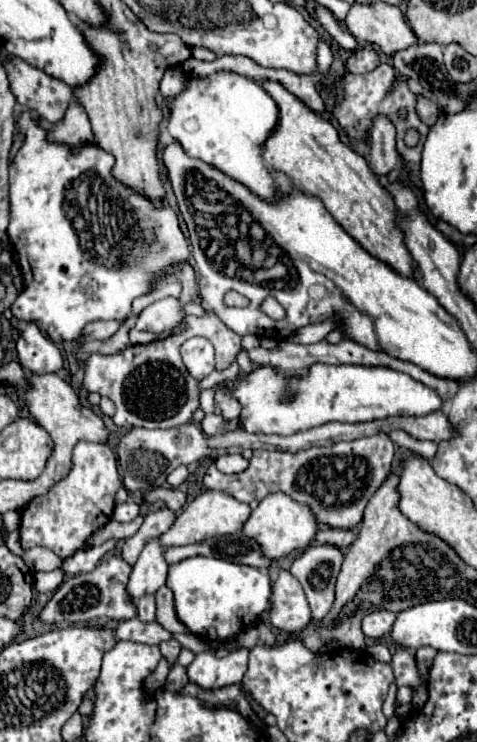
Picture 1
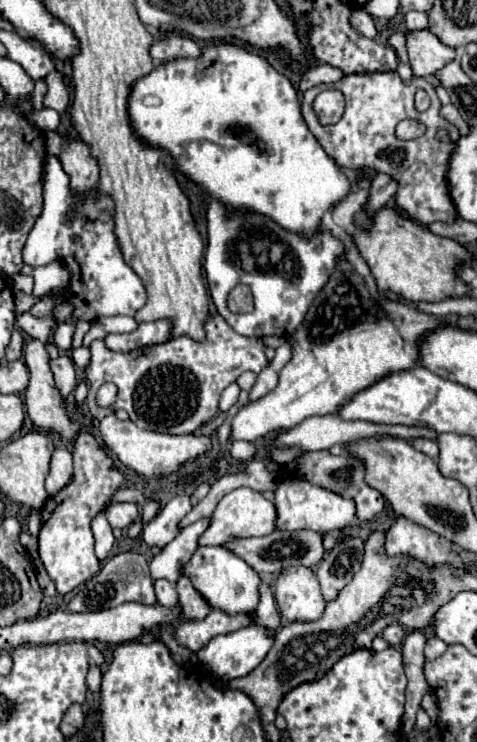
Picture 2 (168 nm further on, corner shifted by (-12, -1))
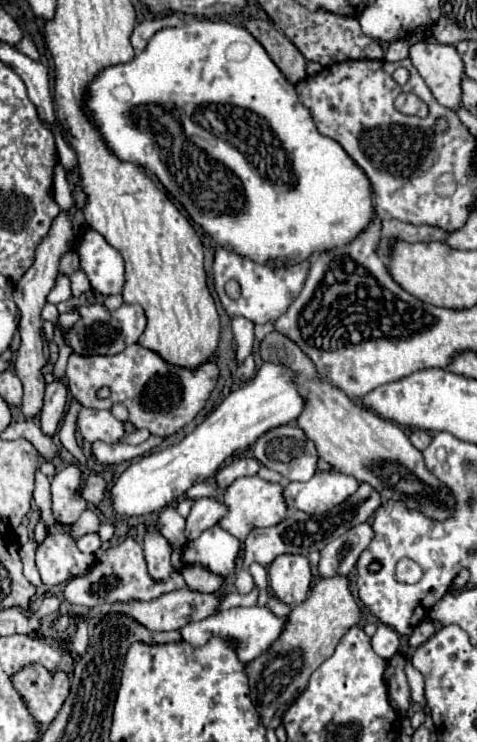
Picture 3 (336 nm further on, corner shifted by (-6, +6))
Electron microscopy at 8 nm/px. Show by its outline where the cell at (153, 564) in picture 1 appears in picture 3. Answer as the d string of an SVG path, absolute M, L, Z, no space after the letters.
M196 499L190 515L186 517L184 535L188 541L198 537L202 531L216 525L226 513L226 507L218 499Z

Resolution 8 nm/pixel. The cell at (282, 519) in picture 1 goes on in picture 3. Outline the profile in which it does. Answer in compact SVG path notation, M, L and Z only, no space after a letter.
M316 473L310 481L306 483L288 483L284 485L284 501L288 505L288 509L298 509L310 515L318 515L318 513L326 513L328 509L332 509L334 505L340 505L342 501L346 501L354 491L358 489L358 481L354 481L354 477L346 477L344 473Z

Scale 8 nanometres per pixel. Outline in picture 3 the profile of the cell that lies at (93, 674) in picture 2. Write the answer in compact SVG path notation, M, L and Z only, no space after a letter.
M82 621L82 625L78 625L76 637L74 637L74 643L72 643L70 649L72 649L78 657L86 653L86 649L88 649L88 627L86 627L84 621Z

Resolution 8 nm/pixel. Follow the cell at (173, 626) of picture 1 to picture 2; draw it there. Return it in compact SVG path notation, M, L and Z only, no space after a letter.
M182 576L178 580L178 596L180 596L180 608L184 618L188 620L202 620L212 608L208 608L208 602L196 592L196 588L192 588L192 582L188 580L188 576Z

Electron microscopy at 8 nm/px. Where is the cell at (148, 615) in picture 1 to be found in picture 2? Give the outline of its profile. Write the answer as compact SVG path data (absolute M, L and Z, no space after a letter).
M154 580L154 588L156 588L158 604L162 604L162 606L176 606L178 604L176 584L172 584L168 580Z

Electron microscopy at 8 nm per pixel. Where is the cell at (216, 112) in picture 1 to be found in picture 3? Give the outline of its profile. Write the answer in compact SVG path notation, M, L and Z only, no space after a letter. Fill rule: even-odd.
M192 19L192 21L184 23L182 27L170 27L170 29L158 31L150 39L146 49L142 53L138 53L132 61L104 69L90 83L88 97L86 97L86 109L92 113L94 123L98 125L98 131L102 133L102 137L106 137L106 145L110 145L110 151L114 155L118 155L122 161L134 161L134 163L140 163L142 167L148 167L160 179L160 183L184 205L188 215L198 225L202 225L202 229L218 245L230 247L232 251L236 251L244 257L250 257L258 263L280 261L280 263L272 263L272 265L288 265L288 263L308 259L314 251L324 251L324 249L346 245L372 219L372 213L374 213L372 201L370 201L372 189L370 189L370 181L364 175L364 171L348 157L348 153L334 139L326 139L318 133L318 129L310 117L310 111L298 101L296 87L280 73L280 69L268 57L266 49L240 25L234 25L228 21ZM324 183L326 185L340 183L342 191L340 189L318 191L318 187L324 187Z

